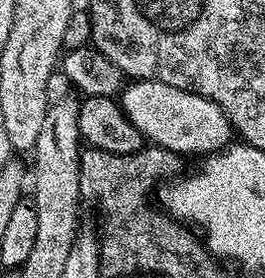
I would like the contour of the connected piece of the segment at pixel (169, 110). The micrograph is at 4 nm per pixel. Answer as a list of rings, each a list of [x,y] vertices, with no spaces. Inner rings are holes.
[[[135,79],[122,90],[121,104],[129,123],[133,123],[133,127],[137,127],[137,131],[152,146],[168,149],[173,154],[210,155],[232,144],[231,122],[221,111],[221,107],[201,95],[181,91],[181,87],[169,87],[169,83],[160,81]]]

